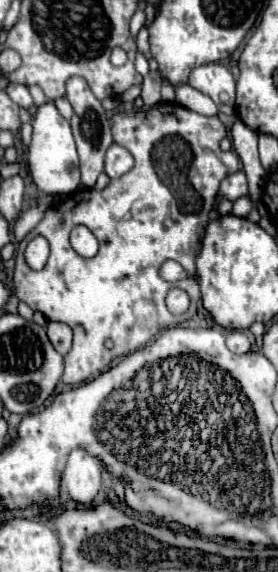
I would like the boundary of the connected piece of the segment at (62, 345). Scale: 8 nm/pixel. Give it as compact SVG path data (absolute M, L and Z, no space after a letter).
M48 322L46 332L48 332L48 338L50 338L52 346L60 354L70 352L70 348L72 348L72 330L70 330L70 326L66 326L62 322Z

